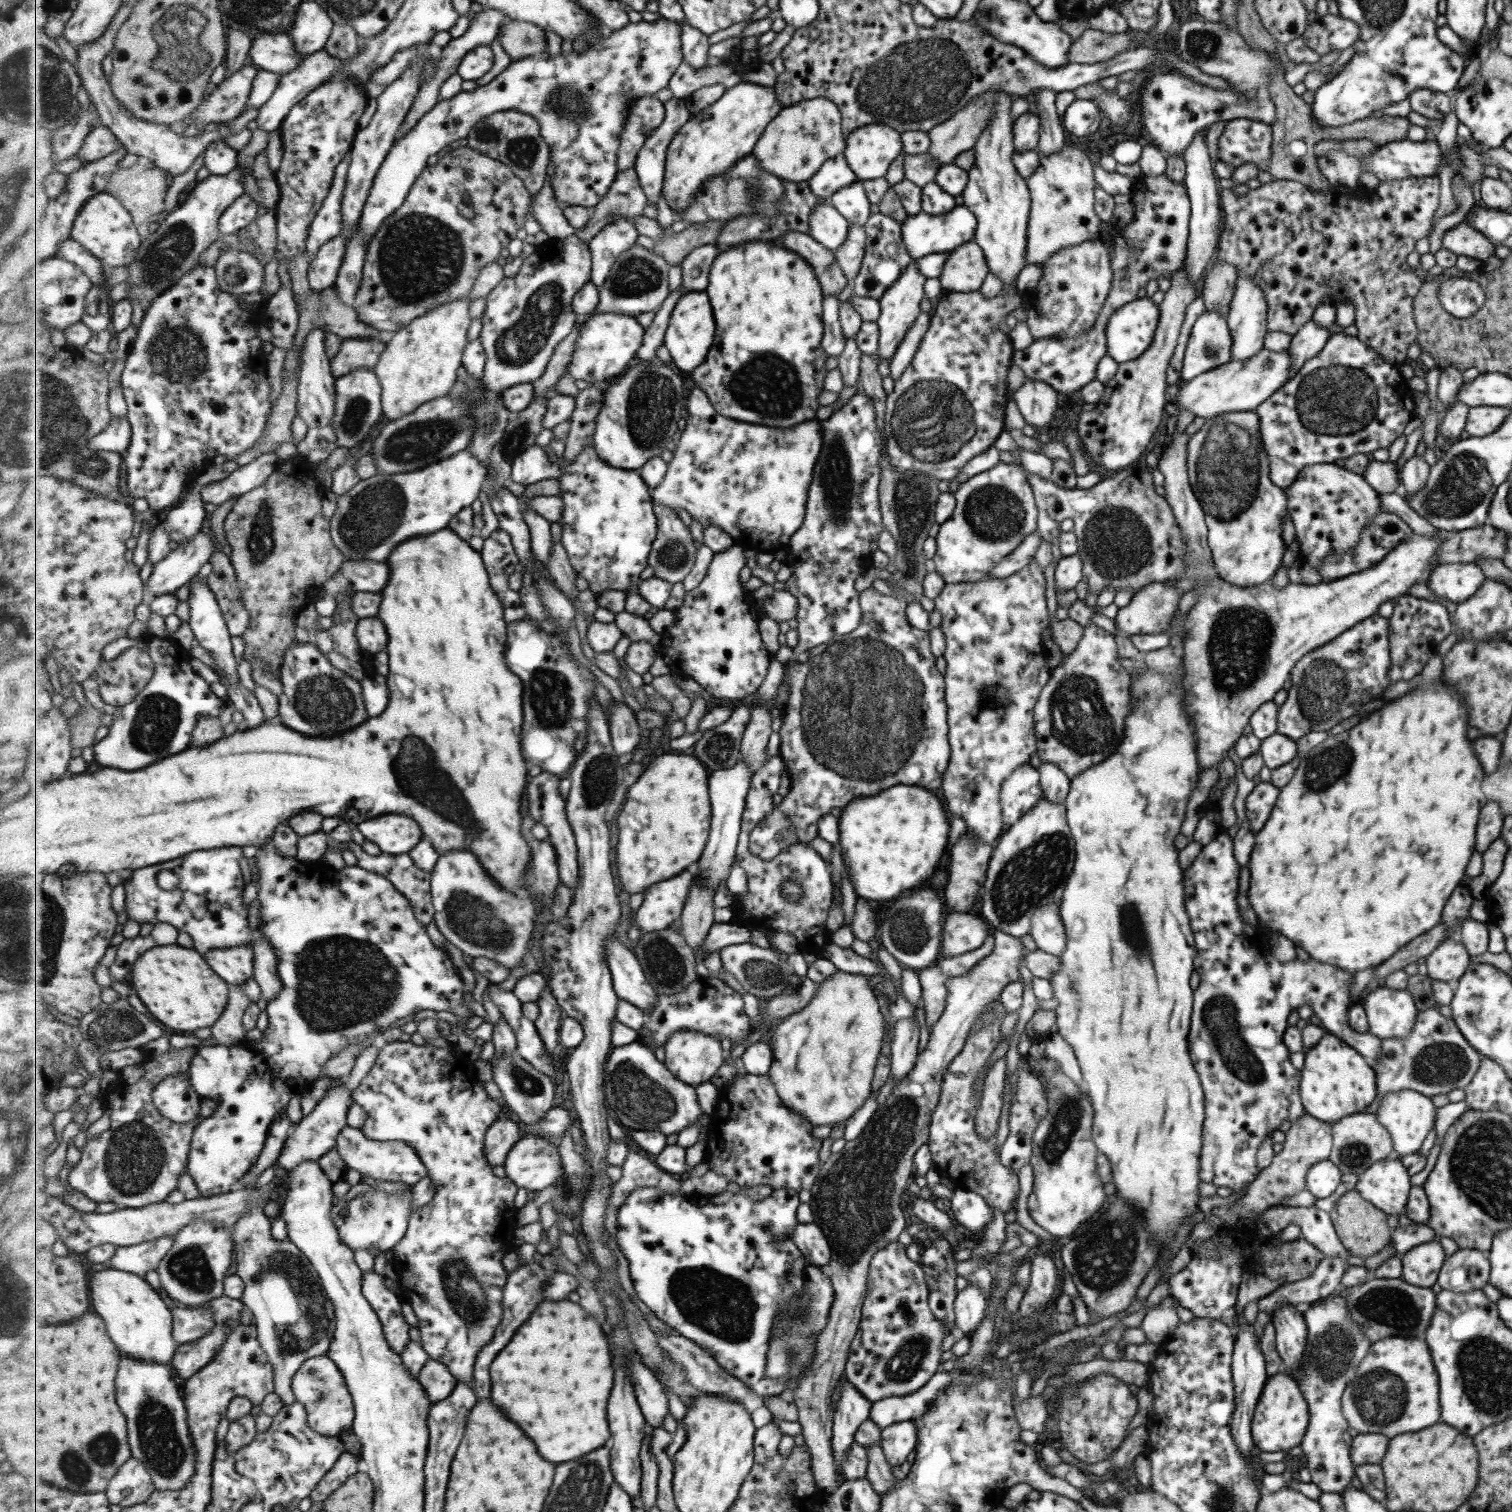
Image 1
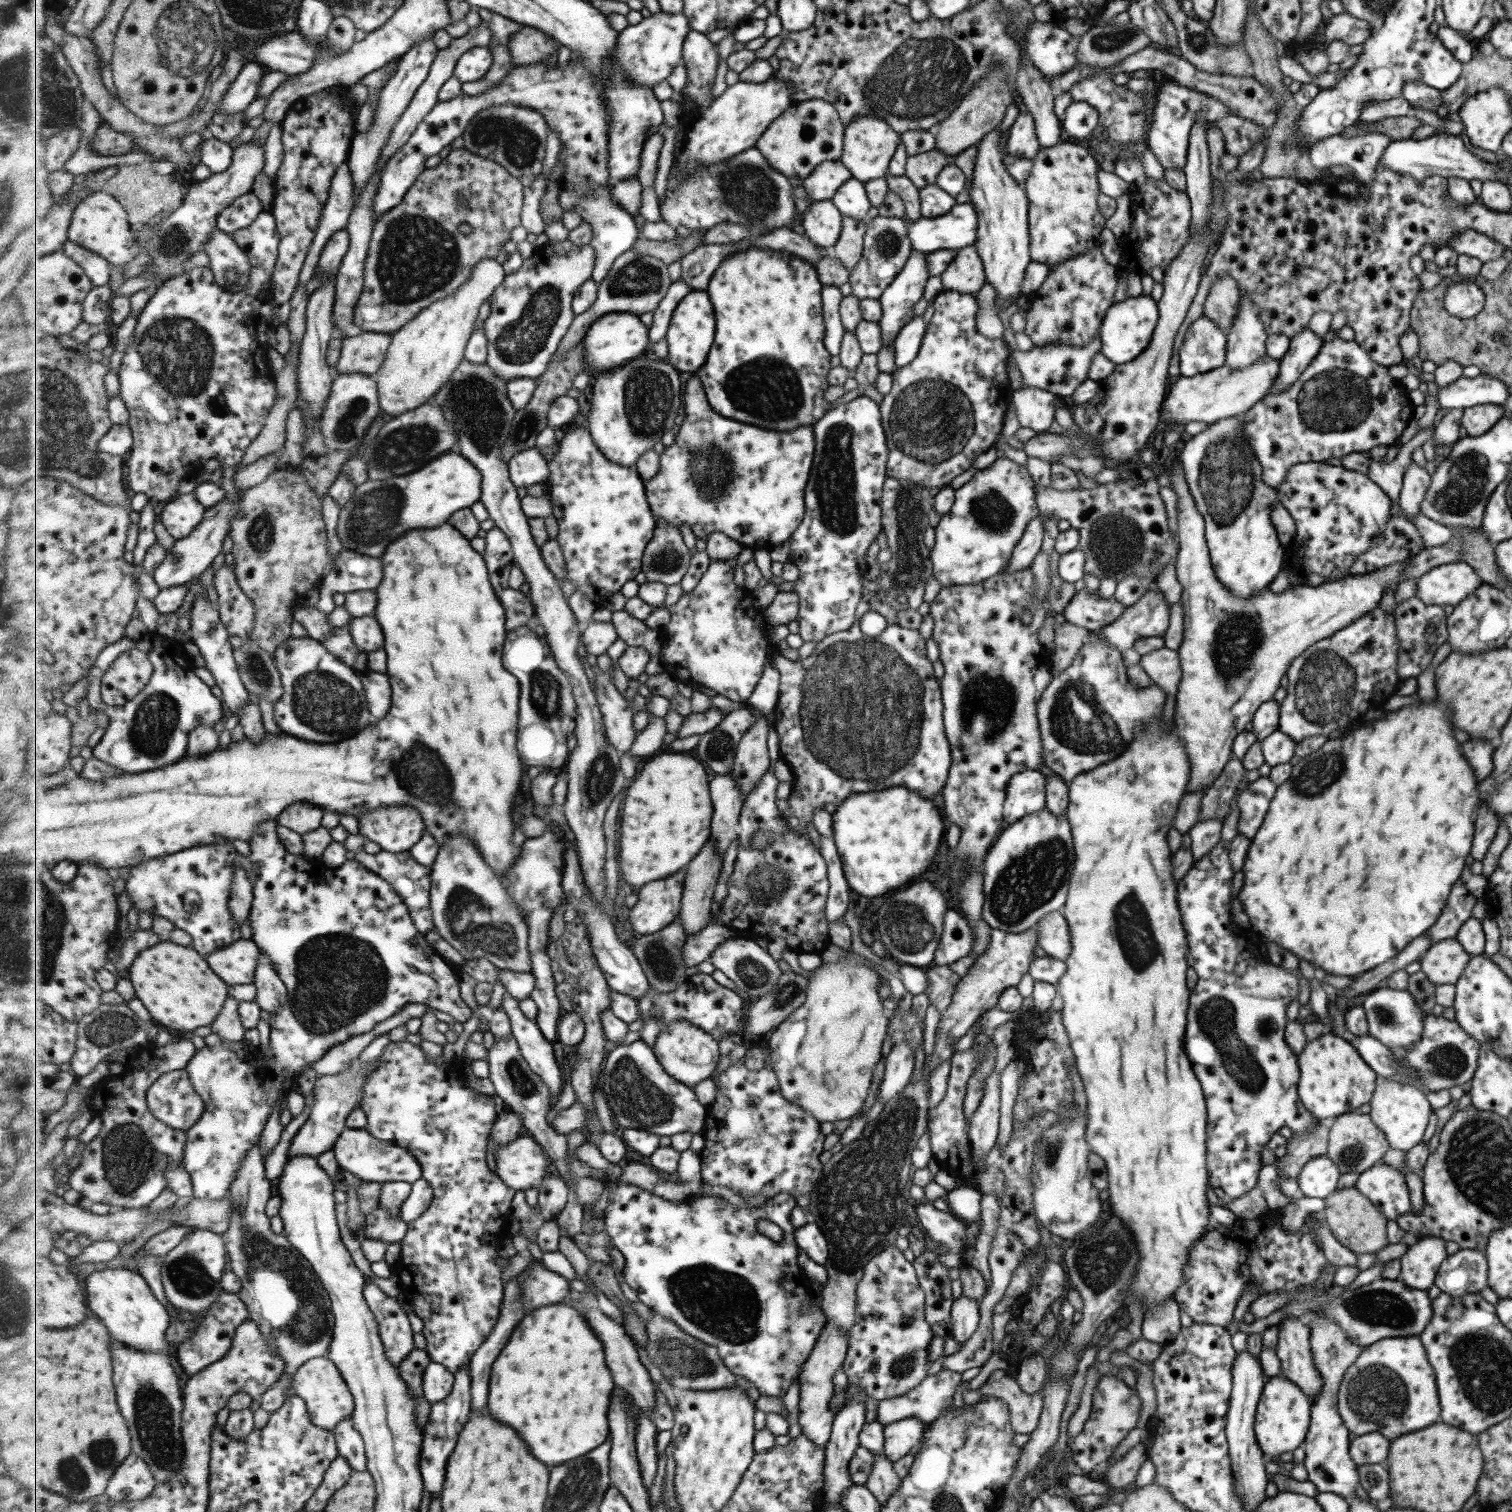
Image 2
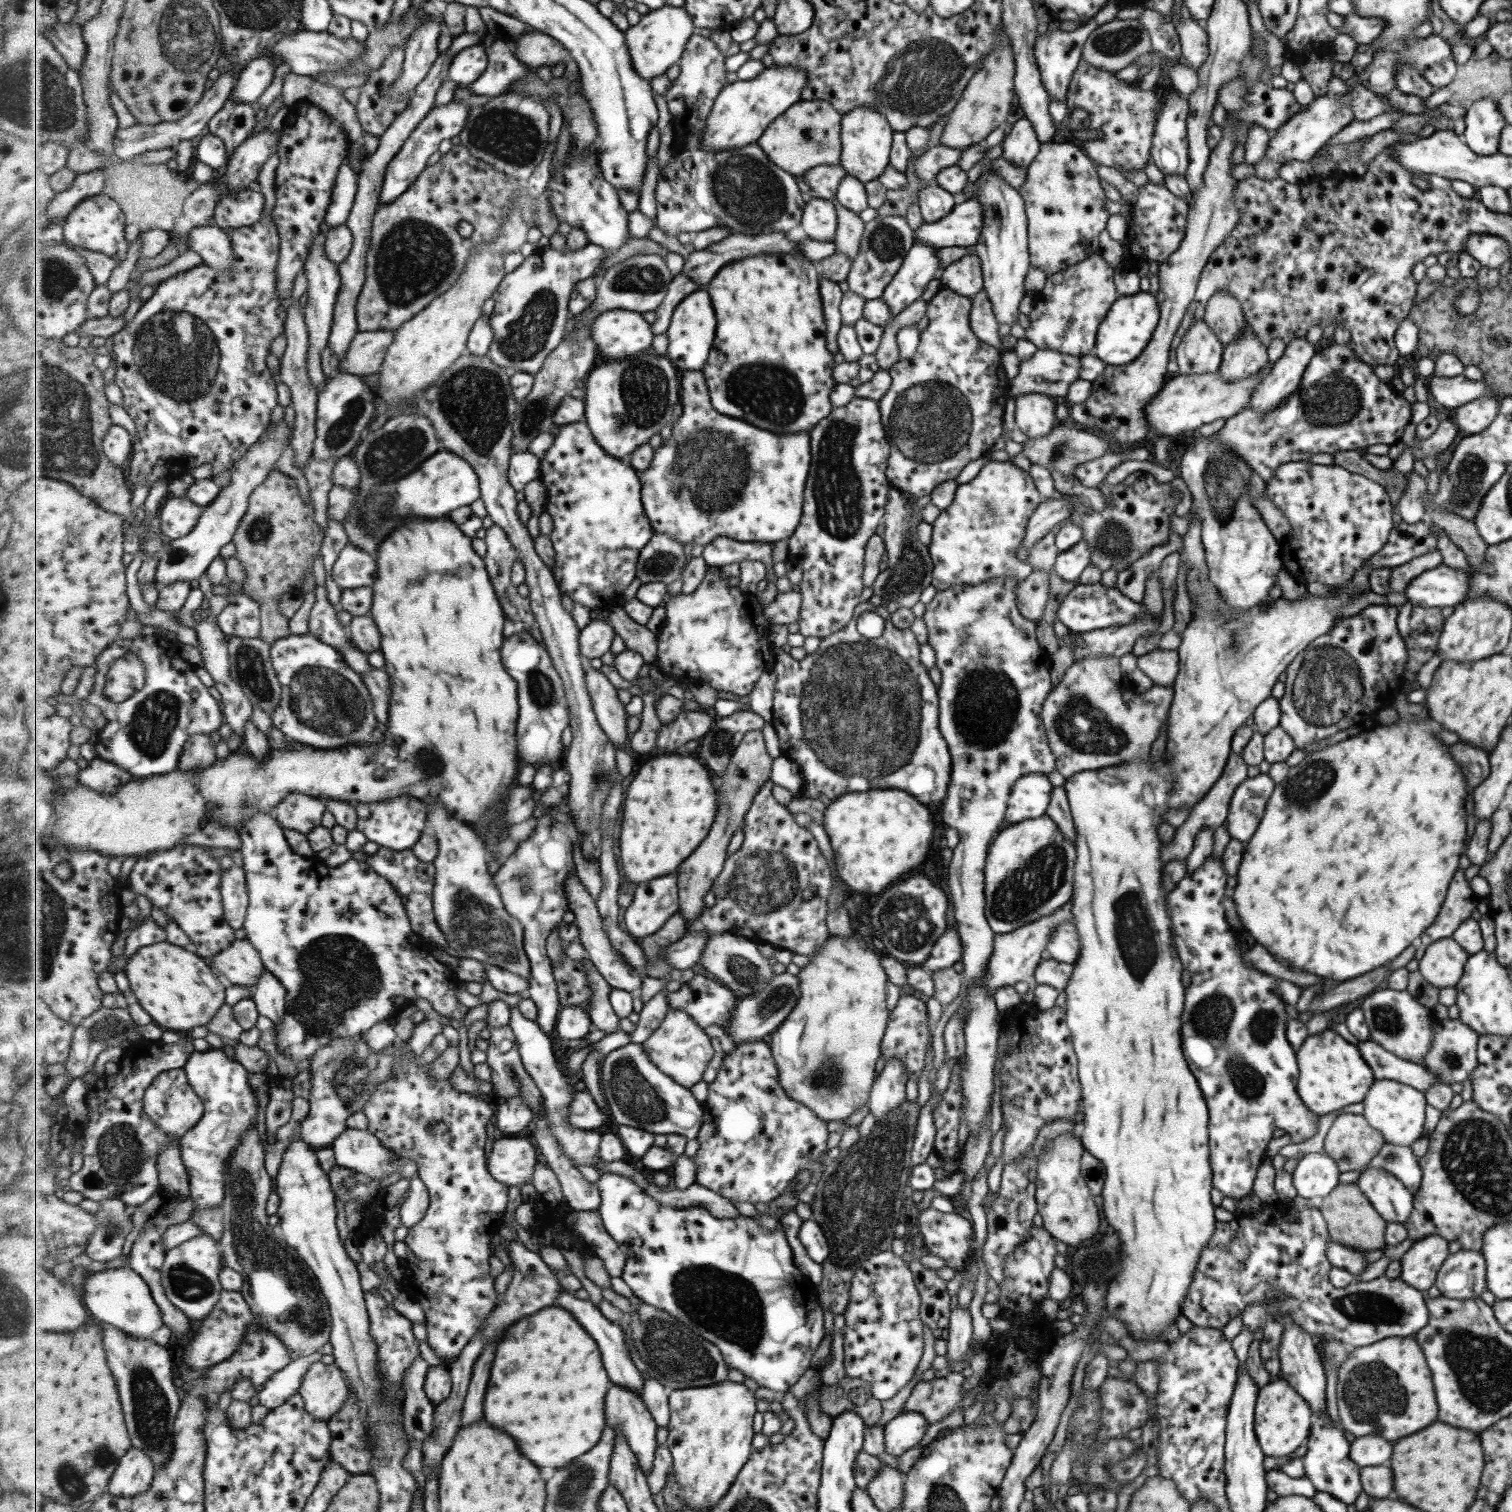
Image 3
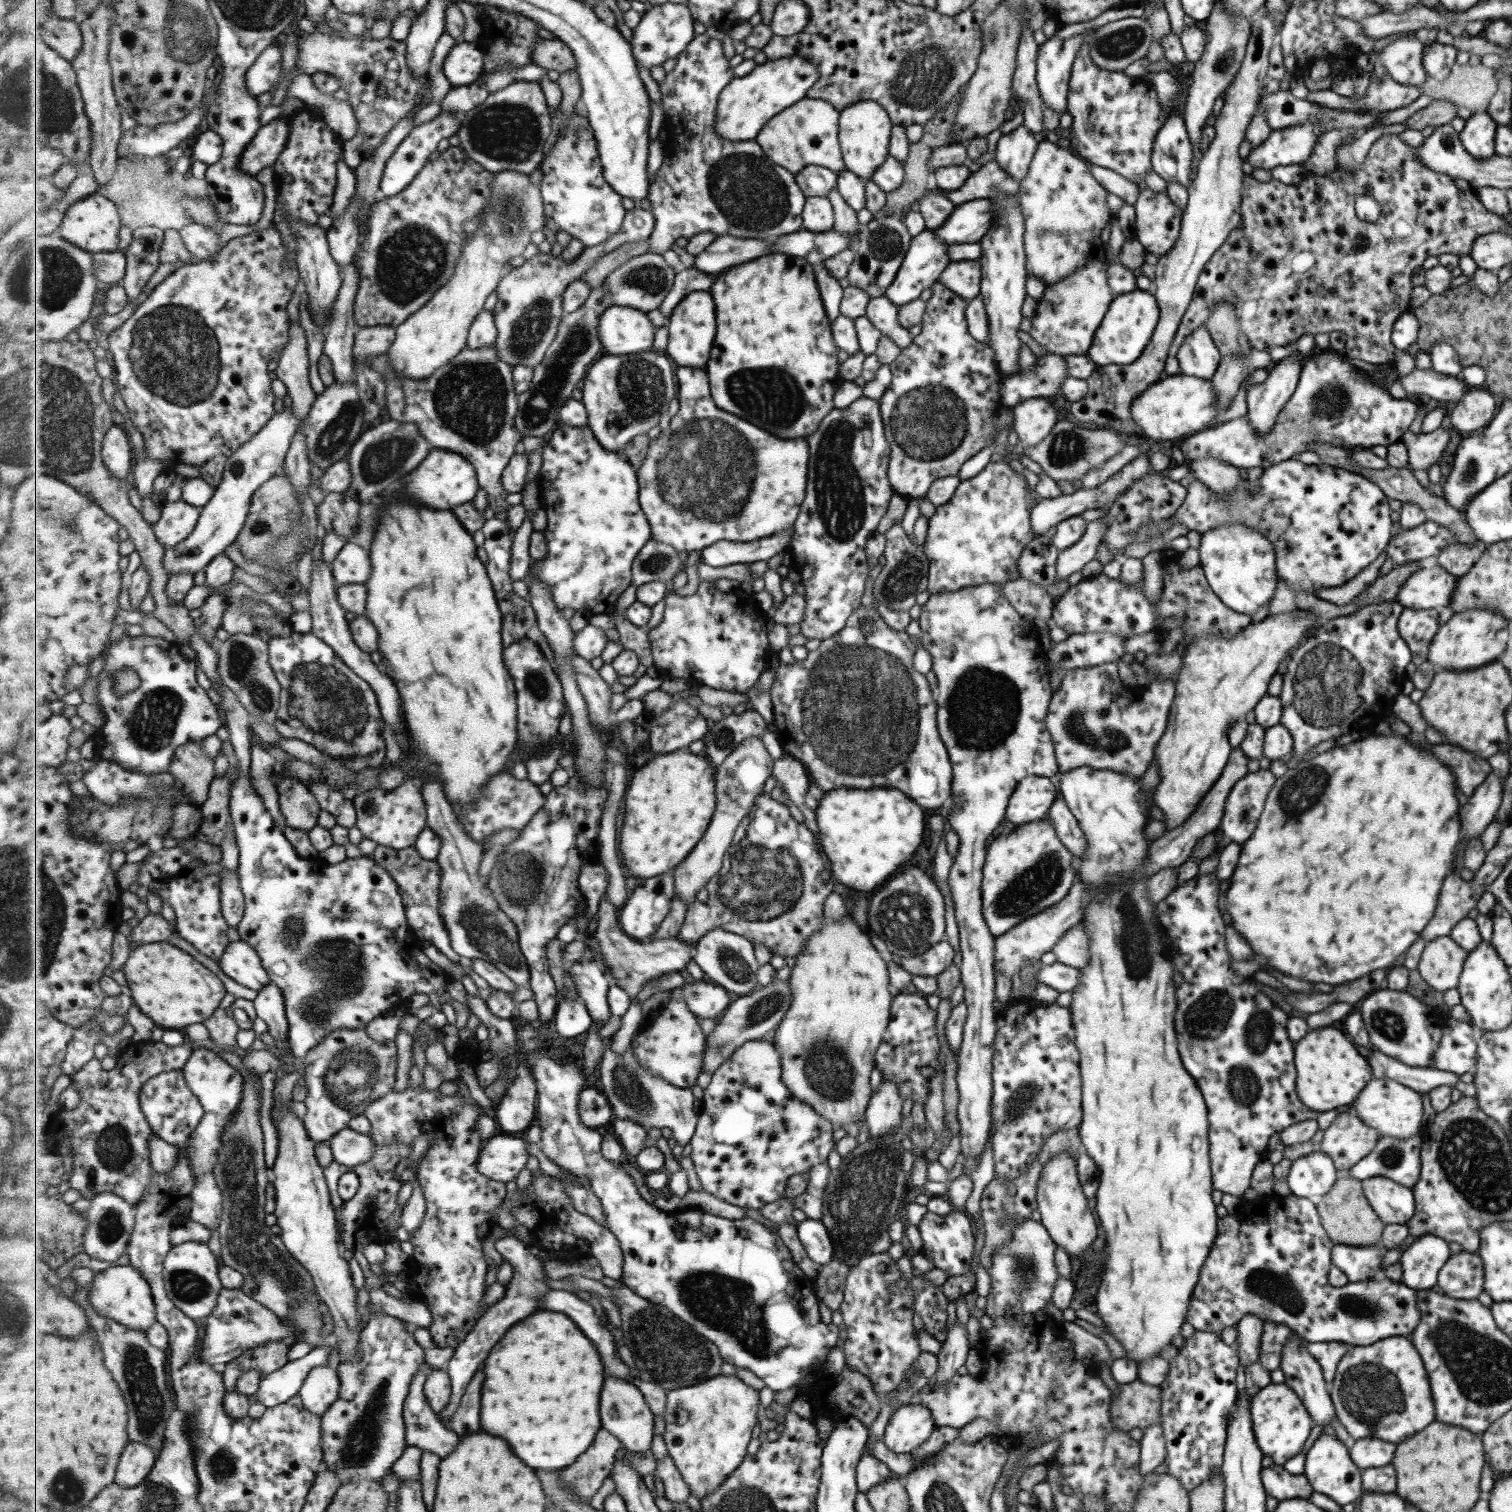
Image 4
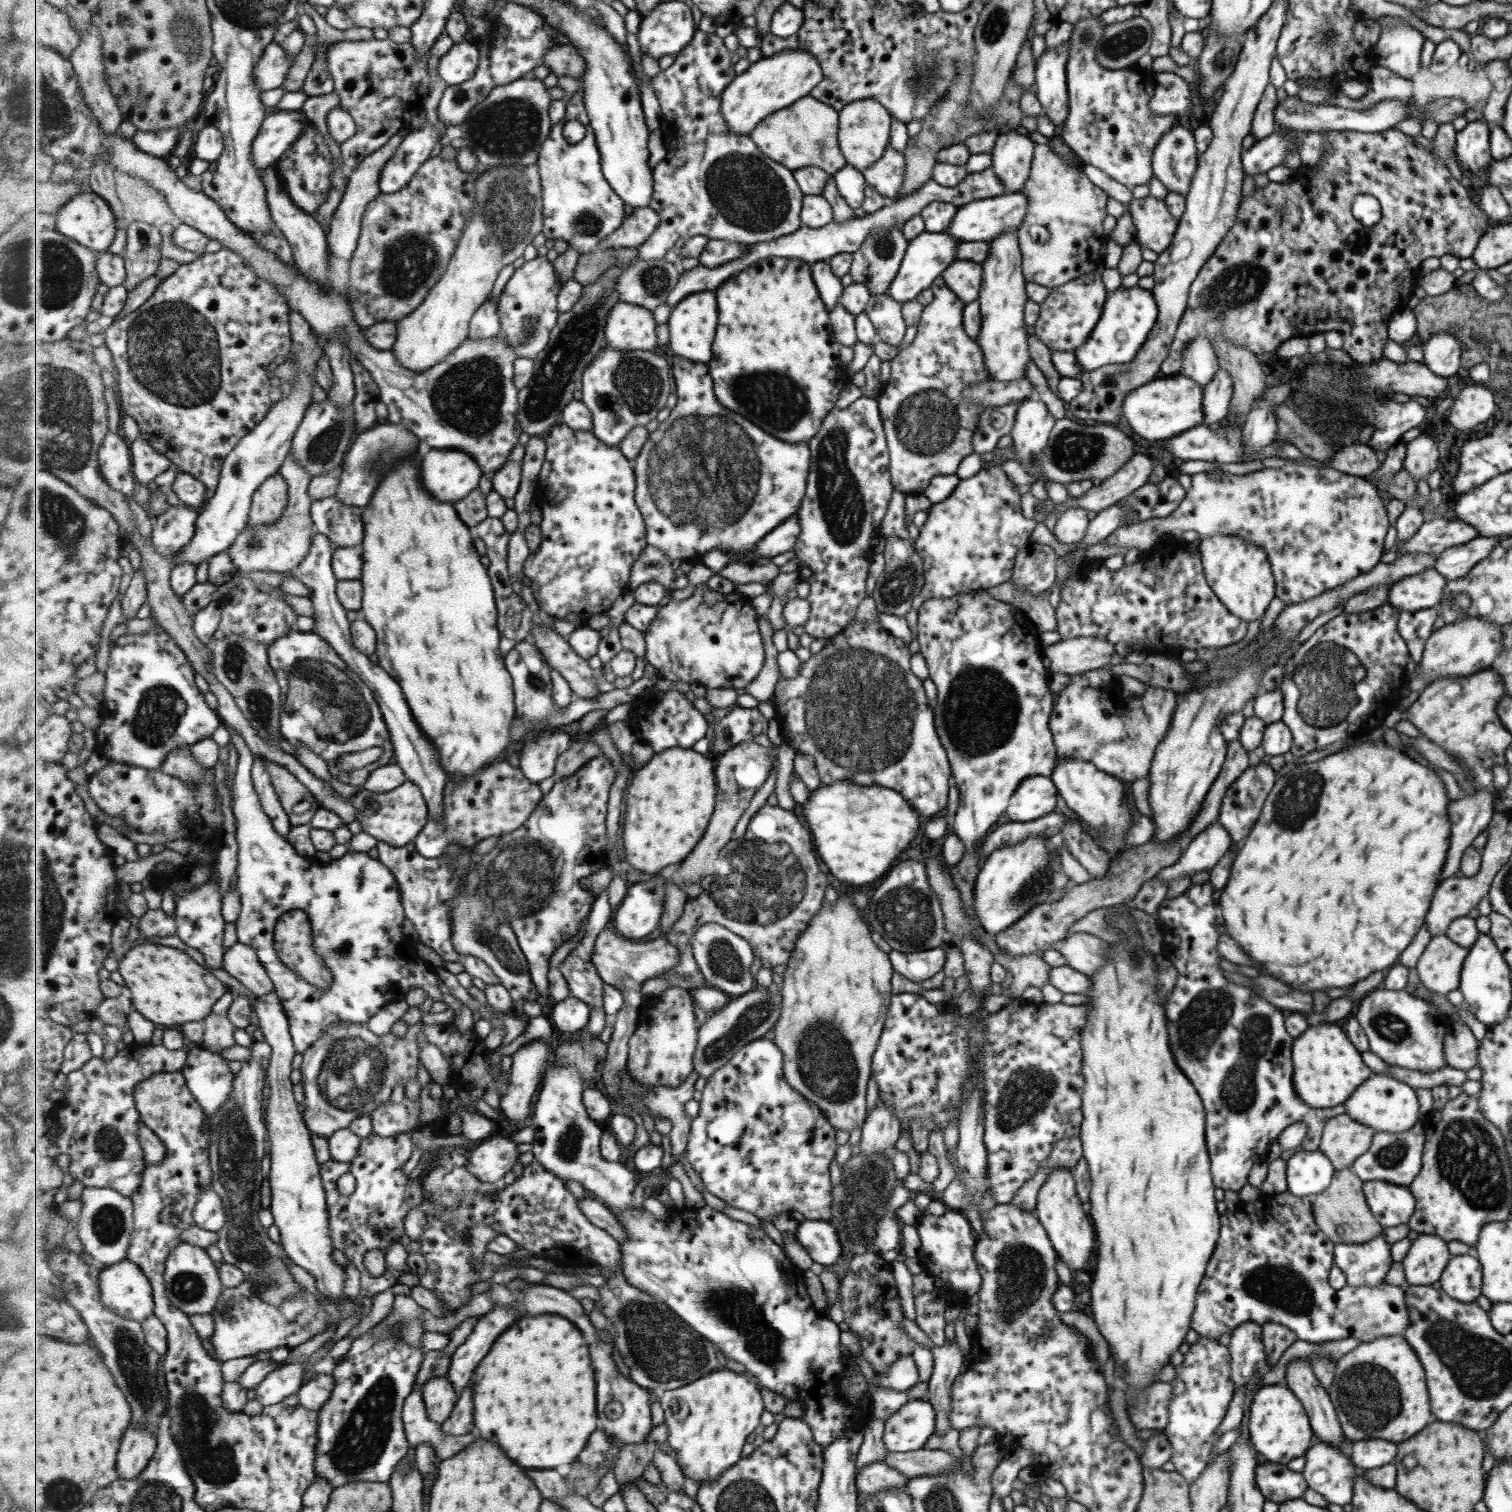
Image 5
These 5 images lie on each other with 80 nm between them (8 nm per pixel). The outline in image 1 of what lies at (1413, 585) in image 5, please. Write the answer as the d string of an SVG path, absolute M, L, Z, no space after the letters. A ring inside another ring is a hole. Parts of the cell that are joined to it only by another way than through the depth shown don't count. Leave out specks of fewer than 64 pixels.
M1453 562L1433 567L1425 585L1438 602L1458 603L1472 597L1485 580L1481 569L1474 562Z

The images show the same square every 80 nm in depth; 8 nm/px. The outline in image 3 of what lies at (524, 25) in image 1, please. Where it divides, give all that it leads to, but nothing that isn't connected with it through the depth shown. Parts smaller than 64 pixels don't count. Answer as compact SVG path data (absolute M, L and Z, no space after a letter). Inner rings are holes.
M528 29L516 41L517 58L535 69L539 66L563 64L569 52L559 40L532 29Z

